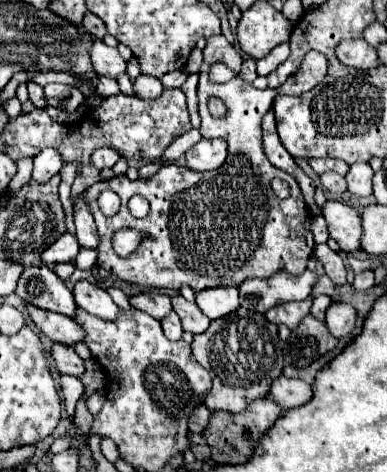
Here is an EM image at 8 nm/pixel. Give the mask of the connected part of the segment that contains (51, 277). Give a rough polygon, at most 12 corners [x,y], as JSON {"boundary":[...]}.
{"boundary":[[45,265],[25,267],[17,291],[39,309],[75,315],[67,285]]}

